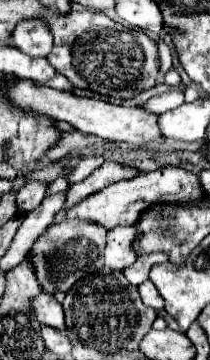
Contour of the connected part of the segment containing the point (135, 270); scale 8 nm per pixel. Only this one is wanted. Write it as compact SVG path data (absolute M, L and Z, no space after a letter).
M151 253L151 255L141 255L131 267L125 269L125 277L131 285L141 285L143 281L147 281L147 275L149 275L149 269L151 265L155 263L161 263L161 261L167 261L167 257L163 253Z

